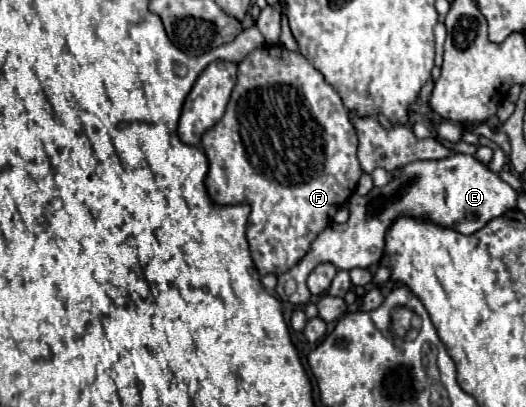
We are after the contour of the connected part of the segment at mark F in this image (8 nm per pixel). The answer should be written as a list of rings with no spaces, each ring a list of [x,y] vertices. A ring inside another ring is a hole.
[[[265,44],[239,62],[237,84],[223,118],[201,140],[209,160],[205,178],[211,202],[219,206],[249,204],[247,242],[261,276],[291,270],[311,248],[311,242],[331,222],[335,212],[353,196],[363,170],[357,160],[357,132],[337,92],[325,84],[309,60],[281,44]]]

